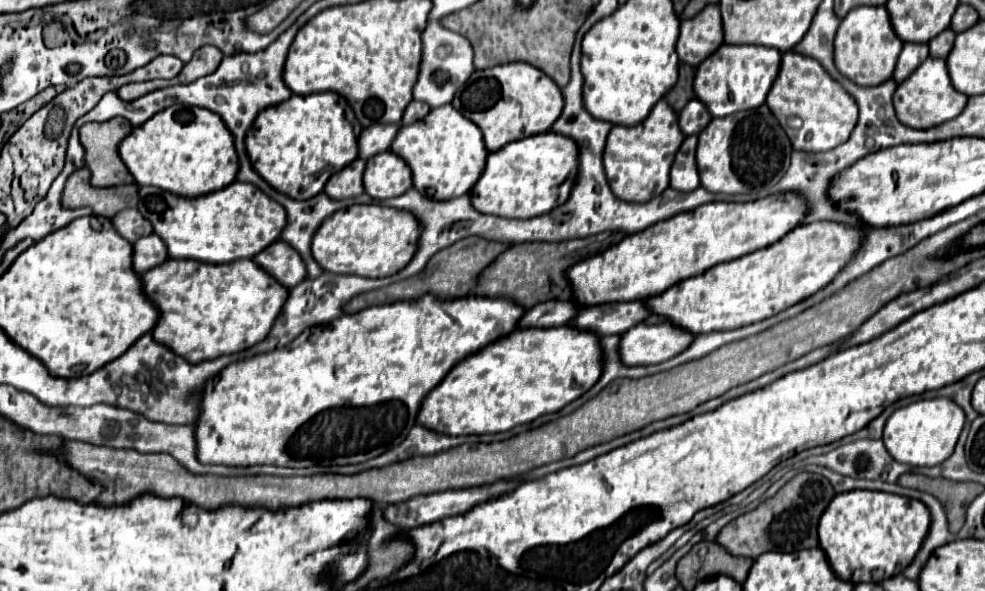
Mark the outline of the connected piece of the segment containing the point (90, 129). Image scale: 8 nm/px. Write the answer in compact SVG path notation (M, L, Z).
M114 117L108 119L104 123L84 123L80 127L80 143L86 151L84 155L84 165L90 169L92 177L90 183L94 187L110 187L110 185L120 185L120 183L134 183L134 177L130 175L130 171L126 169L126 165L120 161L118 155L118 145L122 141L122 137L126 137L130 133L130 123Z

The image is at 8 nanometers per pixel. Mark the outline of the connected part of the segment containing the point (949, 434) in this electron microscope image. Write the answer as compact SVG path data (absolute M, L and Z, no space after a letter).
M946 397L922 399L896 409L888 417L882 441L890 455L898 459L898 463L906 463L912 467L934 467L952 455L964 421L966 421L964 411L952 399Z

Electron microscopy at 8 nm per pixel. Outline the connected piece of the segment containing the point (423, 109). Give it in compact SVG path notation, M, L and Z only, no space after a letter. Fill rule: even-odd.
M412 101L412 103L406 107L406 111L404 111L404 119L402 119L402 123L404 123L404 125L414 123L414 121L418 121L418 119L426 117L426 115L428 115L428 111L430 111L430 107L428 107L426 103Z

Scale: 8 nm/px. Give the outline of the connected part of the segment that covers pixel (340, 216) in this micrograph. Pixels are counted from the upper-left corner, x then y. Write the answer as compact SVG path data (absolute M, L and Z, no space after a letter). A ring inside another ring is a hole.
M350 205L328 215L312 239L312 257L316 263L330 273L338 275L360 275L360 277L386 277L414 257L418 235L418 221L408 211L398 211L378 205Z

